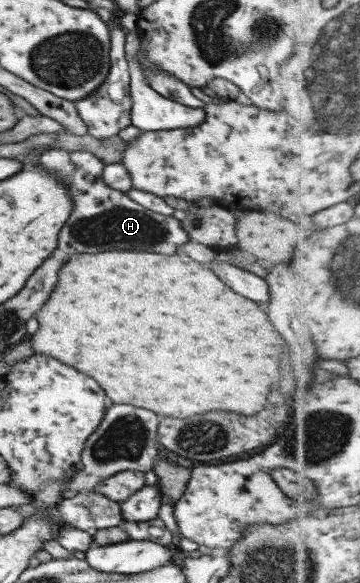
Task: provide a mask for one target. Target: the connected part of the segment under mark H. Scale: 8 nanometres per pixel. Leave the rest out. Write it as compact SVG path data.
M63 146L59 148L47 148L42 151L42 154L39 154L38 157L38 165L34 167L42 168L48 173L52 173L53 175L58 175L62 181L64 181L65 185L68 185L68 191L70 191L70 197L72 197L73 204L73 213L69 215L69 220L65 225L63 225L63 229L59 232L58 237L58 249L61 251L65 251L68 255L73 255L73 253L101 253L101 251L149 251L149 253L163 253L163 255L177 255L179 254L178 247L184 243L187 243L190 238L185 233L185 229L181 226L181 221L177 220L174 216L166 216L159 213L154 213L153 211L145 209L145 206L139 205L135 203L124 191L117 191L112 187L109 187L104 180L103 170L106 164L104 161L101 161L96 155L85 150L85 151L69 151L65 150Z

